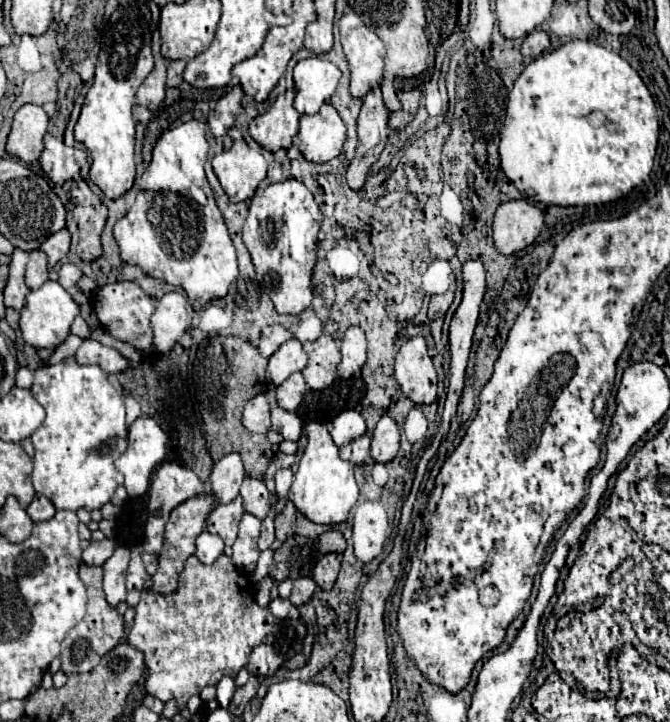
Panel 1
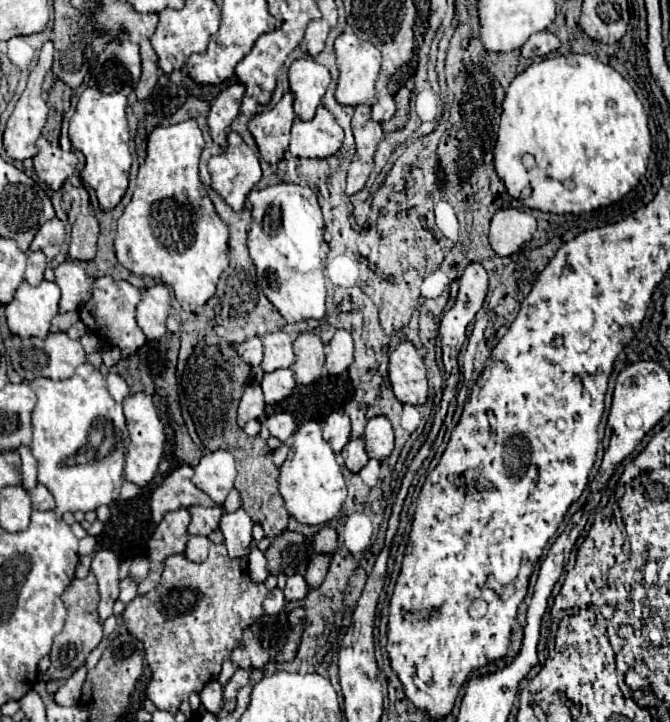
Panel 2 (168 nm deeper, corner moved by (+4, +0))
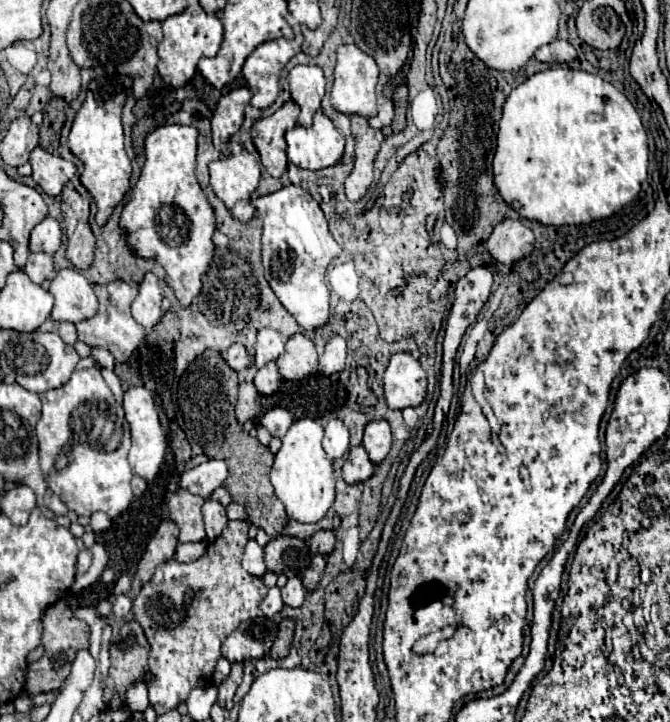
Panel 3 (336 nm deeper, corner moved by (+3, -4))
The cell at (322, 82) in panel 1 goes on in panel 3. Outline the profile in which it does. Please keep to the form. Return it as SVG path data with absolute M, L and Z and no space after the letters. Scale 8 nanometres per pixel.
M296 65L288 73L288 83L292 99L300 105L298 125L308 127L312 125L312 115L321 110L322 97L326 79L318 65Z

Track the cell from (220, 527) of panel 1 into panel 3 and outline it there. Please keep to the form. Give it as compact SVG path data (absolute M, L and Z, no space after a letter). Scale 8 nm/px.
M176 489L168 499L168 519L178 525L180 543L204 541L204 517L202 517L204 499L188 493L186 489Z

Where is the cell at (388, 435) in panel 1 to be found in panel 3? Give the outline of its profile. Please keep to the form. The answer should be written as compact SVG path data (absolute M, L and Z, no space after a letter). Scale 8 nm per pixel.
M370 421L364 429L364 441L362 441L368 457L372 463L382 463L392 447L392 433L390 425L386 421Z

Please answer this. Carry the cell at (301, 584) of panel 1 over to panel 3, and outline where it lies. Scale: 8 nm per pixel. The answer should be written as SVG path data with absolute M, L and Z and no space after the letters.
M292 577L288 579L286 587L282 589L282 599L286 605L290 607L300 607L304 603L304 597L306 597L306 589L302 585L302 581L298 577Z

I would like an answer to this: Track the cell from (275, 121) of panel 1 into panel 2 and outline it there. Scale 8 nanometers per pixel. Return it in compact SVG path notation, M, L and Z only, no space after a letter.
M285 93L271 111L257 113L249 119L249 133L255 137L259 153L267 163L281 161L283 153L289 149L289 131L293 121L293 93Z

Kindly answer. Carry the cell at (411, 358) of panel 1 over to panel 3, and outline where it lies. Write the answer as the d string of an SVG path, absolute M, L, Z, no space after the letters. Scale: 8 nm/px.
M396 353L384 371L388 409L418 407L426 395L426 371L410 353Z

